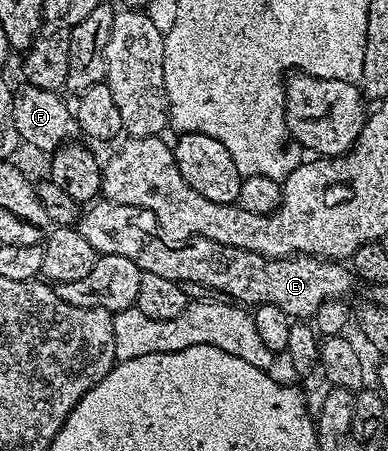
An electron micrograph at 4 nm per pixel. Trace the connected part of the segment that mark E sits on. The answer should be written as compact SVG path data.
M96 200L82 211L77 228L81 236L93 244L96 255L129 256L144 274L153 272L180 284L196 282L199 286L220 290L223 293L220 295L239 304L275 304L291 320L310 319L321 304L331 298L342 299L357 283L356 275L348 267L347 271L339 260L318 256L267 258L264 254L198 236L172 240L153 212L133 204Z

